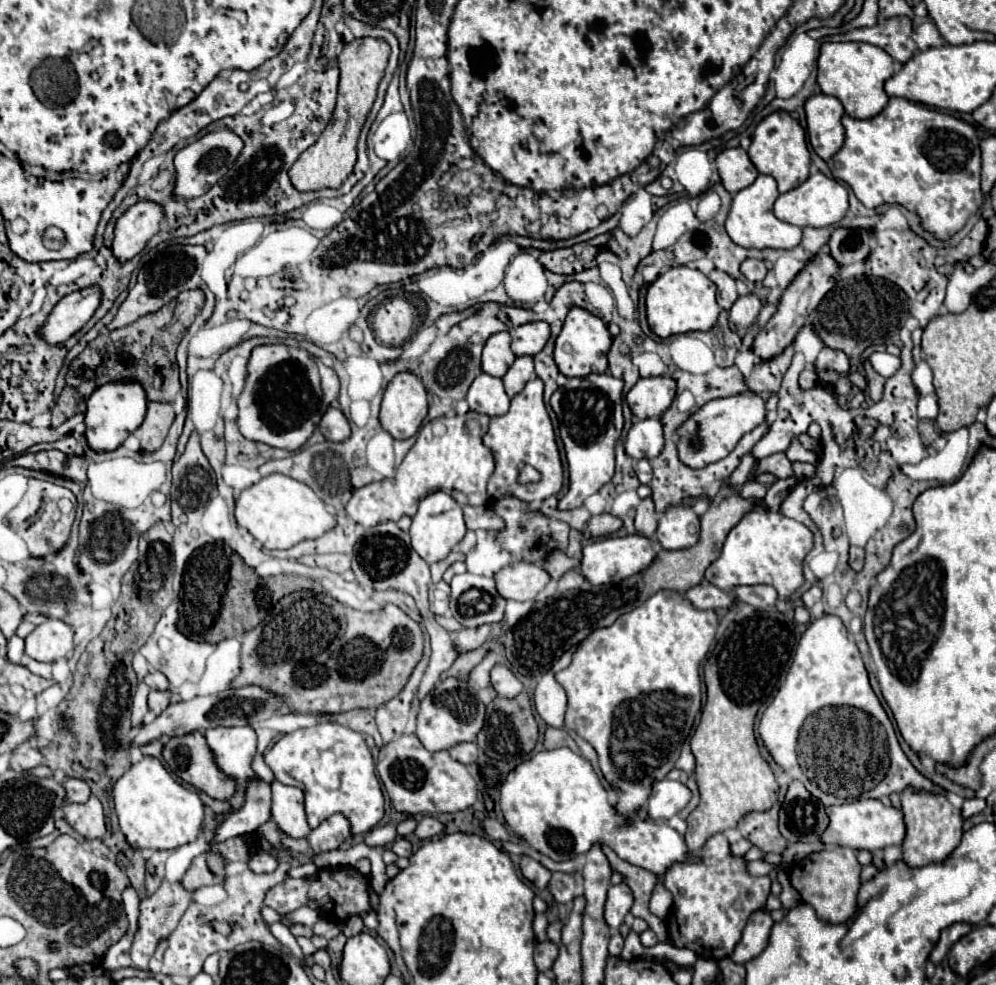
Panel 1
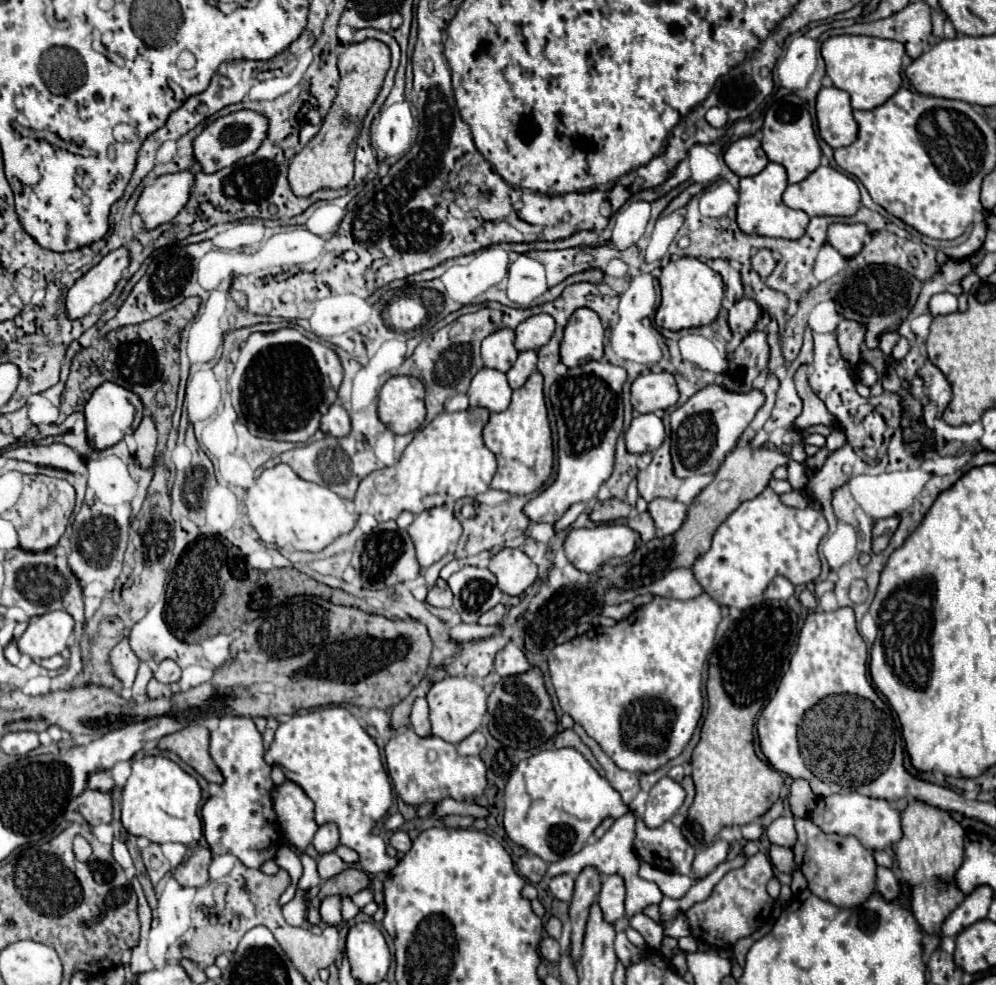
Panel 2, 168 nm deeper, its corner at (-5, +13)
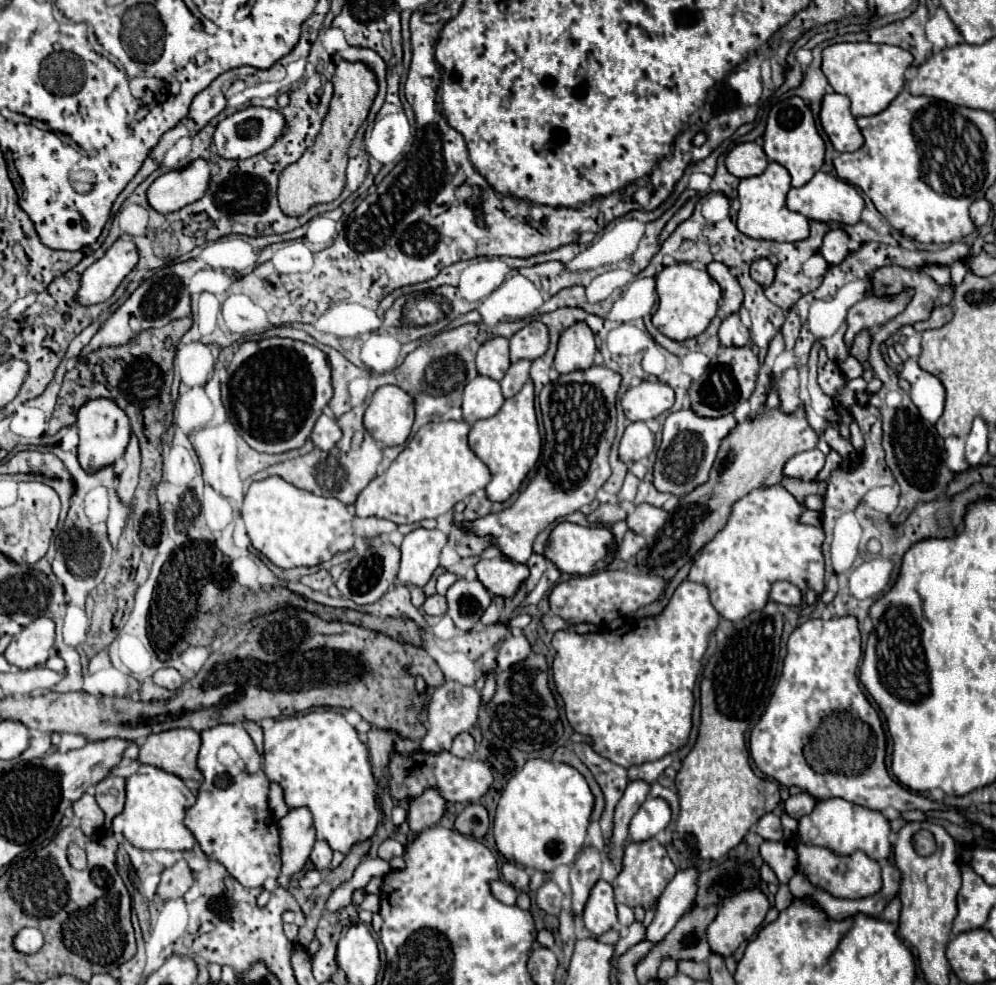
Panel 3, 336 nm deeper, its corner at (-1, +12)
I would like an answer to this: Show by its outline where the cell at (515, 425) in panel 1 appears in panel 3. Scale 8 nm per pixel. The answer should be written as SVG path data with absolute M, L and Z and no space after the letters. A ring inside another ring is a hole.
M527 381L517 395L505 399L497 415L477 421L469 433L469 447L491 471L491 483L487 485L487 497L491 501L507 501L521 487L523 479L541 455L541 445L533 385Z

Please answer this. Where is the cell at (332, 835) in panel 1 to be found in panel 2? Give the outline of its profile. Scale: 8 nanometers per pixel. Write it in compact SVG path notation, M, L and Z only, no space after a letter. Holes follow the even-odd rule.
M323 824L319 826L315 838L313 838L313 846L319 854L327 854L333 852L339 846L339 830L335 824Z

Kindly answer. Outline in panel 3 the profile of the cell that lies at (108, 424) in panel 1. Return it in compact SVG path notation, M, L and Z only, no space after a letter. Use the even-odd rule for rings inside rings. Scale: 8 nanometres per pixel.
M99 397L99 399L91 399L87 401L79 411L77 411L77 433L79 433L79 463L83 469L87 469L89 473L115 463L131 437L131 423L127 413L111 399Z

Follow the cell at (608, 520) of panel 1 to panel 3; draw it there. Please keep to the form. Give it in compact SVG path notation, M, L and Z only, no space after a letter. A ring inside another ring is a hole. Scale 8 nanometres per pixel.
M601 503L593 513L587 515L589 523L603 523L603 525L613 525L617 521L623 521L625 517L627 513L619 505L611 505L611 503Z

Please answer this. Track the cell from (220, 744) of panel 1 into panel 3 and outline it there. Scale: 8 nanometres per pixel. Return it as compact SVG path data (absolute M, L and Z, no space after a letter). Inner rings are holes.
M239 723L211 727L201 733L201 741L197 765L205 779L197 803L187 811L185 825L205 855L223 863L241 885L261 887L267 879L277 879L281 871L277 819L273 819L267 803L269 779L261 769L261 757Z

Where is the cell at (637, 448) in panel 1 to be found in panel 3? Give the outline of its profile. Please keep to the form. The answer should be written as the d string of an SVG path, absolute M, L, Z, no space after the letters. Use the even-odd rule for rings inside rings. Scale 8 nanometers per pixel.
M643 421L629 423L619 443L619 459L623 463L635 463L639 459L645 459L653 451L653 439L655 435Z

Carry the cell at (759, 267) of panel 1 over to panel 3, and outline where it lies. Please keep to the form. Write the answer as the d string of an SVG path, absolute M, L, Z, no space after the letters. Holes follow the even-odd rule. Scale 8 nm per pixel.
M757 259L751 265L751 277L759 283L759 285L771 285L773 277L775 277L775 267L769 263L769 259Z

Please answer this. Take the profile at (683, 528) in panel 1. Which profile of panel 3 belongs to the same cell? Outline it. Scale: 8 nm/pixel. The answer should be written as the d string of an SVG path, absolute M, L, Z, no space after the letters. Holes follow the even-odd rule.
M641 503L637 505L635 513L631 513L627 517L627 525L629 529L633 529L635 533L643 535L643 537L651 537L655 535L667 521L667 511L649 503Z

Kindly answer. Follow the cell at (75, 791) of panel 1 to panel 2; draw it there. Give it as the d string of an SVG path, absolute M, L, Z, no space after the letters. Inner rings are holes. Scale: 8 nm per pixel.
M105 770L105 772L95 772L95 774L91 774L91 778L89 778L89 788L111 794L113 788L115 788L115 780L113 780L111 772L107 772L107 770Z

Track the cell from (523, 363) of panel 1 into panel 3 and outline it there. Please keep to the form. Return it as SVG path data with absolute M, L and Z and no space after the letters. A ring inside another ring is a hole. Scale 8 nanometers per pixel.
M521 359L509 367L505 377L501 379L503 397L513 397L523 387L523 383L529 379L529 367L531 367L531 361L527 359Z

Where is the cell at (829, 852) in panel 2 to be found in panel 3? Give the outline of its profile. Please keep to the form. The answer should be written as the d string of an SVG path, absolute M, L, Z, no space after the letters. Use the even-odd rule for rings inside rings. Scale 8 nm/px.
M795 843L795 851L799 857L799 867L807 875L813 887L827 891L839 899L861 899L875 895L881 889L881 867L877 861L869 859L863 851L855 851L853 855L837 855L829 847Z

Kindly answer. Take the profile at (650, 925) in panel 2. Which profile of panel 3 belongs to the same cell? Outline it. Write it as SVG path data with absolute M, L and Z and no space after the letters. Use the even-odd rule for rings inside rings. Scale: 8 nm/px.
M617 905L617 915L619 915L619 925L621 927L629 927L633 921L635 921L635 915L633 915L633 909L627 907L627 905Z

